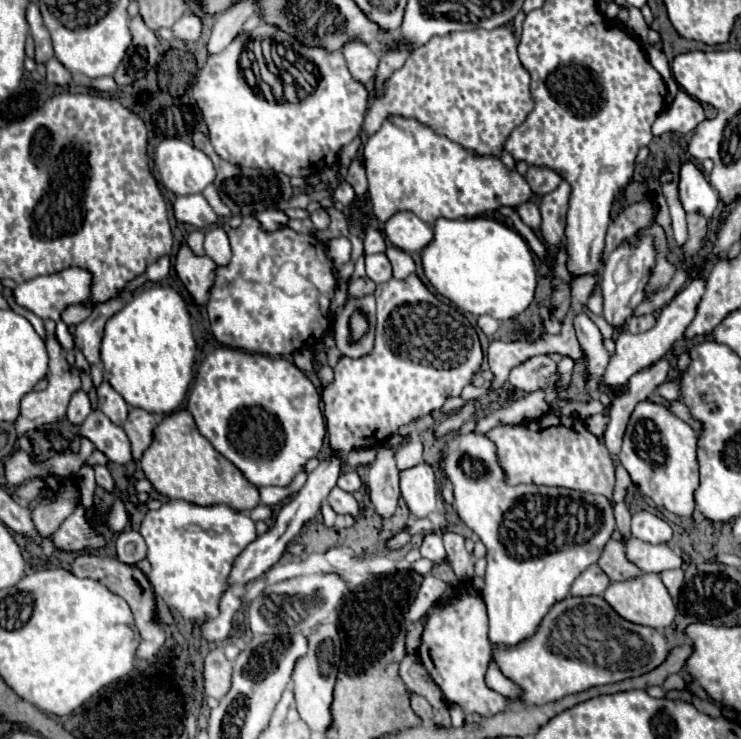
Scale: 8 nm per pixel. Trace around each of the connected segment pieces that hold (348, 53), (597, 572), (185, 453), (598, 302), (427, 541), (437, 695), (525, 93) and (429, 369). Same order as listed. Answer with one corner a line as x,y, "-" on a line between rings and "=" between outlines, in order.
348,42
344,46
344,58
348,64
348,70
352,74
352,78
360,84
364,84
368,88
368,92
372,90
372,82
374,82
374,74
378,68
378,56
362,42
=
592,564
590,568
586,568
572,584
570,594
572,596
594,596
594,594
602,594
608,588
610,580
608,576
604,576
602,568
598,564
=
176,410
164,416
154,428
152,438
152,444
140,458
140,468
162,496
194,502
200,506
222,502
236,510
254,508
260,502
258,488
252,486
230,460
214,450
214,446
198,432
188,410
=
594,288
594,292
590,294
590,300
588,300
588,312
594,314
594,316
600,316
602,314
602,294
598,288
=
430,532
424,536
422,544
420,544
420,554
436,564
440,564
446,558
444,546
442,546
442,536
438,532
=
406,654
404,660
400,662
398,672
400,672
400,678
402,678
402,682
406,684
406,688
408,688
410,692
416,692
416,694
424,696
424,698
432,704
432,708
442,710
442,708
448,706
446,700
444,700
444,696
442,696
442,692
440,692
440,688
432,682
432,678
430,678
428,672
420,666
420,662
418,662
416,656
=
506,26
494,30
476,28
468,32
450,32
446,36
434,36
428,44
414,48
406,64
388,78
386,94
382,98
370,100
362,130
374,134
390,114
398,114
420,120
422,124
434,128
434,132
450,138
452,142
462,144
464,148
480,156
498,156
498,152
504,148
508,134
526,120
534,106
530,98
530,76
520,64
516,48
516,38
=
410,274
406,280
392,278
384,284
378,284
374,294
378,302
378,322
372,352
360,360
342,356
334,366
334,380
322,390
322,412
326,418
328,444
334,454
348,454
350,450
360,448
376,448
402,426
434,410
440,410
446,398
460,396
462,388
472,384
472,378
480,372
484,360
478,334
466,316
462,316
456,308
452,310
448,304
440,302
416,274

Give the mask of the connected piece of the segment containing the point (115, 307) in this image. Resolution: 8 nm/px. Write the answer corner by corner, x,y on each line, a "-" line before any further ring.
116,294
104,304
94,304
92,314
76,326
76,346
82,350
90,364
100,364
100,342
104,336
104,326
120,308
124,308
124,296

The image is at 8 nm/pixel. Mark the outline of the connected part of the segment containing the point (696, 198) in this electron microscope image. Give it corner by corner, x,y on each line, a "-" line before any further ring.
692,160
684,162
678,172
680,202
686,212
700,212
712,218
718,208
718,192
712,188
700,166

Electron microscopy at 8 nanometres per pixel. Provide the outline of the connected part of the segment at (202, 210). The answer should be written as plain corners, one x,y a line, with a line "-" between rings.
202,194
178,196
174,202
174,216
178,222
188,222
198,230
212,226
218,220
216,212
210,208

